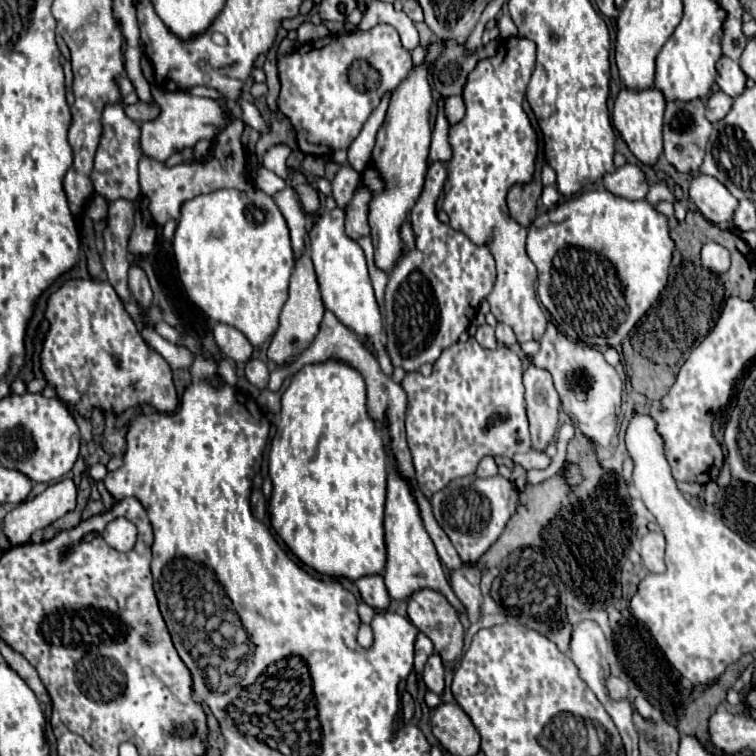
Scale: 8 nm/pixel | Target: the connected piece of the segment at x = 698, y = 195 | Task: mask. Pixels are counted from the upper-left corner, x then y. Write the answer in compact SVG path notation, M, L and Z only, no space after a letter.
M696 175L690 183L690 201L700 209L700 213L718 225L724 225L732 219L736 211L736 197L714 177Z

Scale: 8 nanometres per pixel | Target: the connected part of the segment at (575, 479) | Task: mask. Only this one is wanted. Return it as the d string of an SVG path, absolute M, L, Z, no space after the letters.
M564 461L564 463L562 463L562 475L564 475L564 479L566 479L566 483L568 483L570 487L578 487L578 485L584 481L582 469L580 469L576 463Z

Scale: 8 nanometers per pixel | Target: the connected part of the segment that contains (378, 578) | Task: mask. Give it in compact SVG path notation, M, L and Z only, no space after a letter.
M364 575L356 581L358 589L360 589L360 597L374 609L386 609L390 603L388 591L384 587L384 579L382 575Z

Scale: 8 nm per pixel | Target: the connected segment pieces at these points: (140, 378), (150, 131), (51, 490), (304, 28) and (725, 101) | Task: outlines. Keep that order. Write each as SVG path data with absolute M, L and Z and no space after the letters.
M68 279L48 297L44 317L50 323L50 329L42 343L40 369L44 373L44 379L48 381L48 387L56 391L58 399L70 411L76 411L84 419L90 419L94 409L100 409L102 413L120 415L126 409L142 403L150 403L158 411L166 413L176 409L178 395L172 383L170 365L154 347L150 347L142 339L140 331L136 329L136 323L124 309L124 303L120 301L110 283L98 279Z
M152 89L152 95L154 95L156 103L162 107L162 113L156 121L142 123L142 127L140 127L140 131L142 131L140 147L142 147L144 155L148 155L156 161L166 161L176 149L192 147L200 139L214 141L234 121L230 111L214 99L194 97L186 91L170 93L170 91L162 91L162 89Z
M72 479L50 485L40 495L16 505L4 517L4 535L12 545L26 543L36 529L44 529L76 507L77 486Z
M306 21L306 23L302 23L300 27L298 27L298 41L304 45L304 43L308 43L308 41L316 41L316 39L320 39L320 37L326 37L328 33L326 33L326 27L324 25L314 25L314 23L310 23L310 21Z
M716 91L716 93L708 99L708 103L706 103L706 117L708 117L708 121L710 121L710 123L716 123L716 121L724 119L724 117L728 115L730 107L732 107L732 99L730 99L726 93Z

